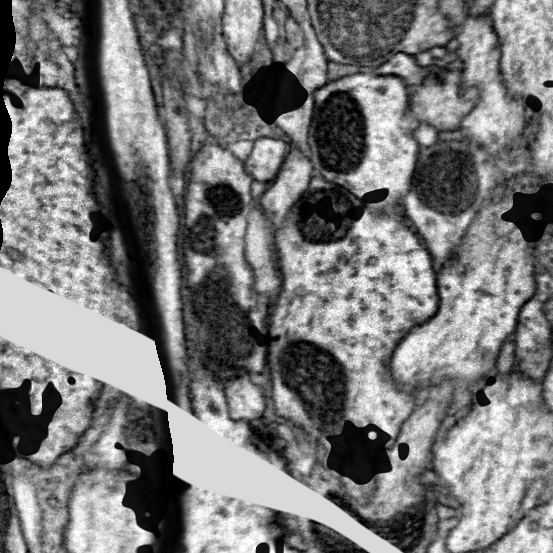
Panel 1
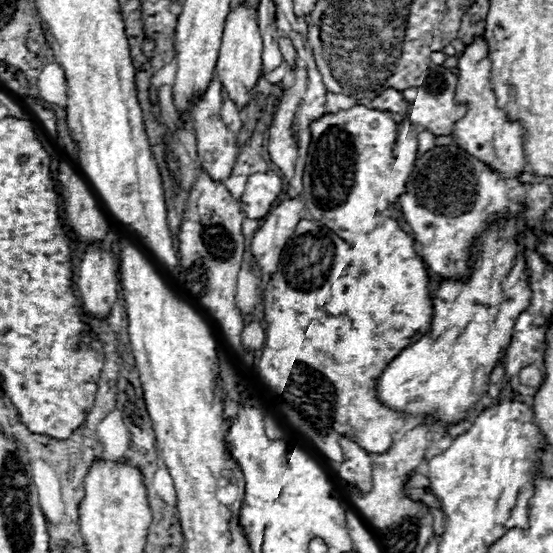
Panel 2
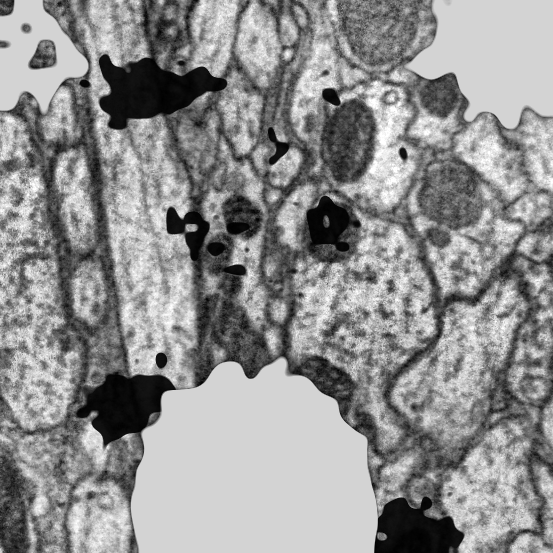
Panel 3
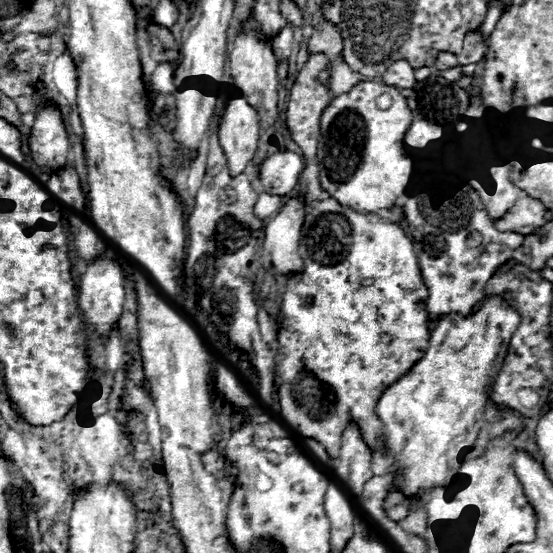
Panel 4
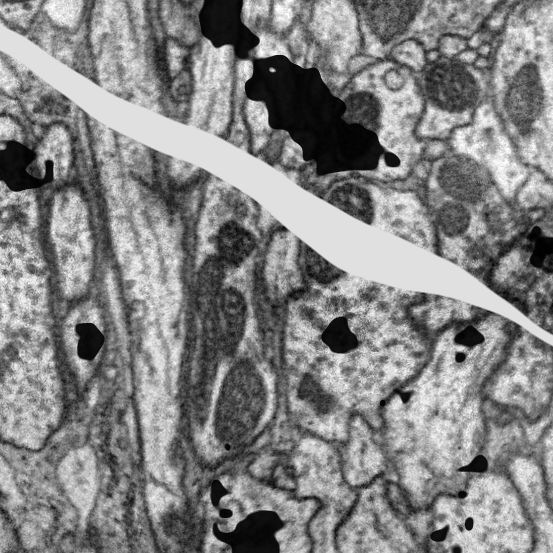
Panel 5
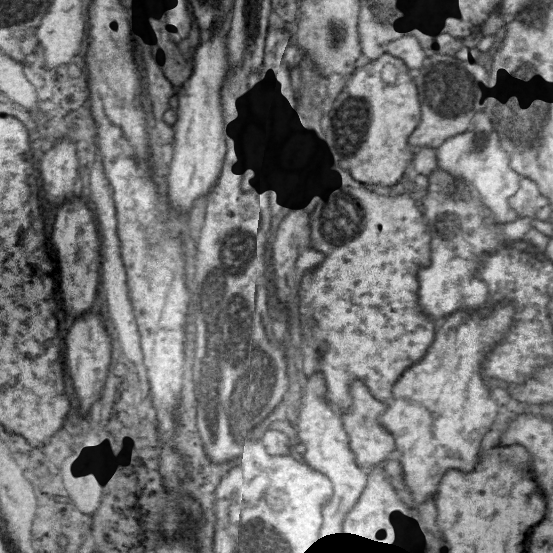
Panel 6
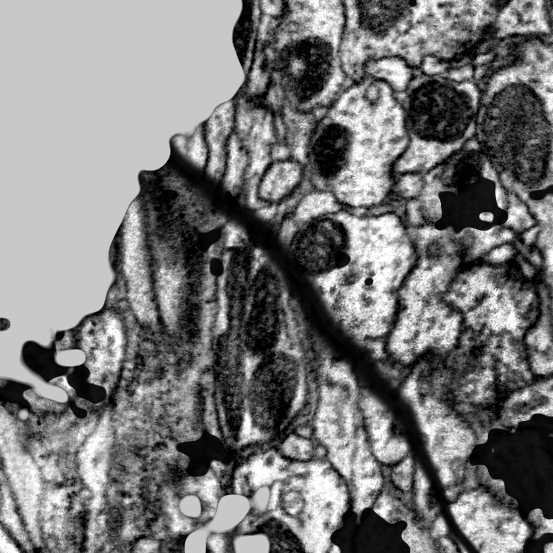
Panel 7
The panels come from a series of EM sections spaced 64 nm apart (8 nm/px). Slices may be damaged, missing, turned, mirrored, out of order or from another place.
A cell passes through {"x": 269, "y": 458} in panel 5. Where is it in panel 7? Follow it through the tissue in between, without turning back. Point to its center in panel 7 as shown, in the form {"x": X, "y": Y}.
{"x": 295, "y": 448}

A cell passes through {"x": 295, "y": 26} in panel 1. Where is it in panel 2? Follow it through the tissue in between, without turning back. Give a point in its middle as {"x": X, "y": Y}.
{"x": 287, "y": 49}

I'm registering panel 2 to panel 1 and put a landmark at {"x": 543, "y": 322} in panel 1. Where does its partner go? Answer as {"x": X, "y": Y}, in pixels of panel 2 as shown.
{"x": 536, "y": 335}

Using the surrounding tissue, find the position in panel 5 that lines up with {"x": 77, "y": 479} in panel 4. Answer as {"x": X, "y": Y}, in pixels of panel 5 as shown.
{"x": 62, "y": 503}

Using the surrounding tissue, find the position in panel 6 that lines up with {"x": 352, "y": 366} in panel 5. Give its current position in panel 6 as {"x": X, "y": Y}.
{"x": 363, "y": 335}

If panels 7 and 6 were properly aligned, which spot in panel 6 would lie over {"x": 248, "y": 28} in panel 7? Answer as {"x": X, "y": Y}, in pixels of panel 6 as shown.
{"x": 261, "y": 30}

